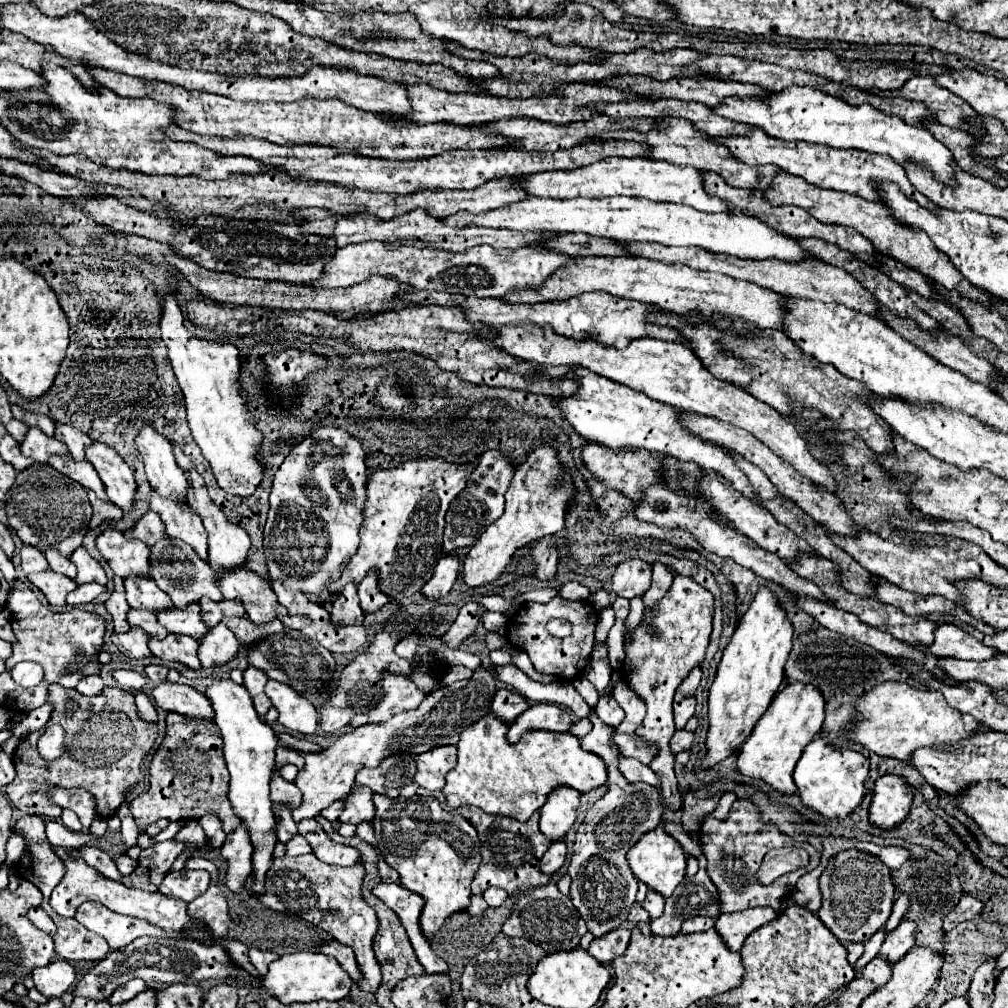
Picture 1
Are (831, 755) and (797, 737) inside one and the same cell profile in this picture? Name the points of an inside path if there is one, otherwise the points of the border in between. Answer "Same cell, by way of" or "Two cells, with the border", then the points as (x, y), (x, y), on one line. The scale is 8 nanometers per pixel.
Two cells, with the border (796, 792), (795, 781), (793, 780), (795, 766), (803, 755), (803, 750), (820, 735)

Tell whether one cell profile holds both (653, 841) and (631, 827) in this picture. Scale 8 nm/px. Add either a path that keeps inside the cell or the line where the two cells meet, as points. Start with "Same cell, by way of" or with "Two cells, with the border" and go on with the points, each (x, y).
Two cells, with the border (638, 881), (638, 878), (627, 864), (627, 854), (641, 839), (641, 836), (662, 825)

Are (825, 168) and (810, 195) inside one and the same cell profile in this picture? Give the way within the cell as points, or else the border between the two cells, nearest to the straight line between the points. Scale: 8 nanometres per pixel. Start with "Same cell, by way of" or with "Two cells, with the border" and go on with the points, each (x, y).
Two cells, with the border (780, 169), (783, 172), (805, 179), (809, 184), (817, 186), (817, 188), (848, 192), (870, 201), (879, 200)

